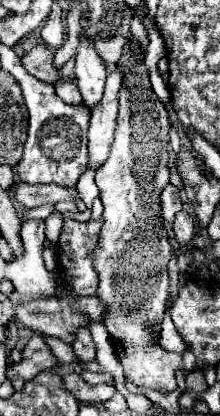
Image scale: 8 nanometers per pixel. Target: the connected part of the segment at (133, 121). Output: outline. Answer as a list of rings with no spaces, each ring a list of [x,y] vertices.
[[[128,41],[122,47],[122,57],[116,67],[122,69],[122,89],[118,93],[118,119],[114,131],[114,143],[110,147],[110,157],[96,171],[96,185],[100,189],[100,199],[104,203],[104,229],[100,231],[100,249],[96,249],[96,271],[98,271],[98,297],[104,299],[104,305],[112,309],[112,317],[108,317],[108,333],[112,337],[118,359],[128,377],[128,381],[156,389],[160,393],[172,393],[178,389],[176,369],[182,361],[182,355],[168,353],[158,345],[148,345],[148,321],[160,321],[164,315],[166,295],[168,295],[168,261],[172,257],[172,247],[168,243],[168,235],[160,229],[160,189],[168,183],[170,177],[170,159],[164,149],[168,143],[170,119],[162,101],[156,97],[150,85],[150,71],[144,63],[144,51],[134,49],[134,43]]]

